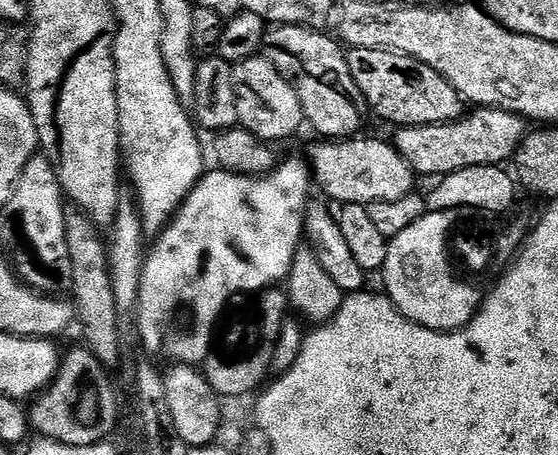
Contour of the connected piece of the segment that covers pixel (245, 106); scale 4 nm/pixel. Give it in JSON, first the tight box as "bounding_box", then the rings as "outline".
{"bounding_box":[233,57,303,139],"outline":[[[264,57],[245,59],[233,64],[233,84],[235,85],[235,105],[237,122],[255,133],[261,139],[289,139],[300,127],[303,127],[303,116],[299,97],[295,89],[281,76],[279,69],[271,65]]]}

